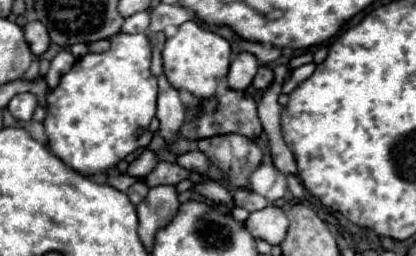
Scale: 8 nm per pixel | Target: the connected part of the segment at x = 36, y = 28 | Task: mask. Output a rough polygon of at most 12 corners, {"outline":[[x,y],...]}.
{"outline":[[40,21],[24,25],[24,37],[34,55],[50,47],[50,37]]}

